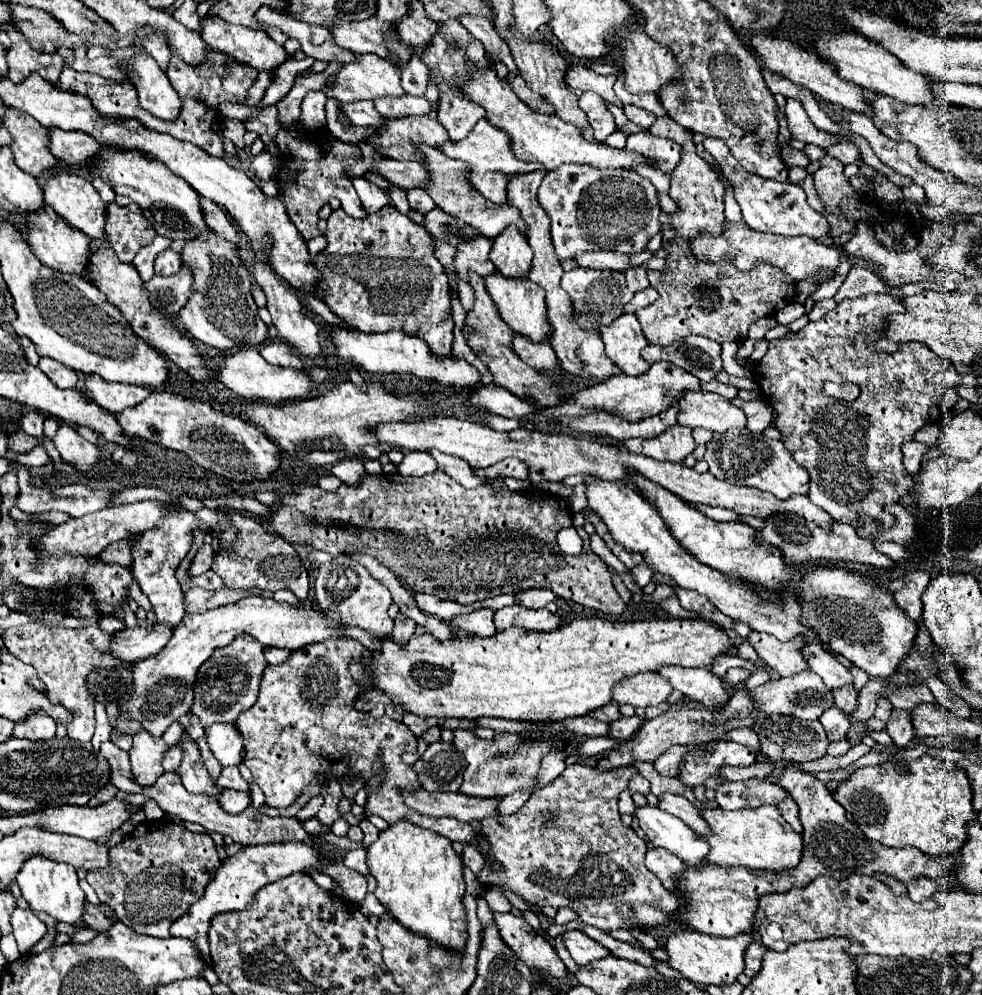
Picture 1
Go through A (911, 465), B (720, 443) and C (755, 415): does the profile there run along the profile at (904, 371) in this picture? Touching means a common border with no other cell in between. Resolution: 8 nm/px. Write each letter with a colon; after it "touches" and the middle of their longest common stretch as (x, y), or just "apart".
A: touches (902, 458)
B: touches (798, 463)
C: touches (768, 403)

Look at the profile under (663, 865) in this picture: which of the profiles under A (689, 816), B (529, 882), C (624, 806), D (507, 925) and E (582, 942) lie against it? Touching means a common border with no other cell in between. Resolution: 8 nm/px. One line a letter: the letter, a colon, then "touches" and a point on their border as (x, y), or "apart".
A: apart
B: touches (656, 875)
C: apart
D: apart
E: apart

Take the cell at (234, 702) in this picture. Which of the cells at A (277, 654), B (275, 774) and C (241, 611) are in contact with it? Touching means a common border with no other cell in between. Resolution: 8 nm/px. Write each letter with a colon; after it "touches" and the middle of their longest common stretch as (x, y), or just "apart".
A: touches (265, 657)
B: touches (256, 698)
C: touches (212, 654)

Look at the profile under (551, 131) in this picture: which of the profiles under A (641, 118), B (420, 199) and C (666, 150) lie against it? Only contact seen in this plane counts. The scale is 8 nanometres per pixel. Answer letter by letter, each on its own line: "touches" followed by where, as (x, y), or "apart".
A: apart
B: apart
C: touches (643, 155)

